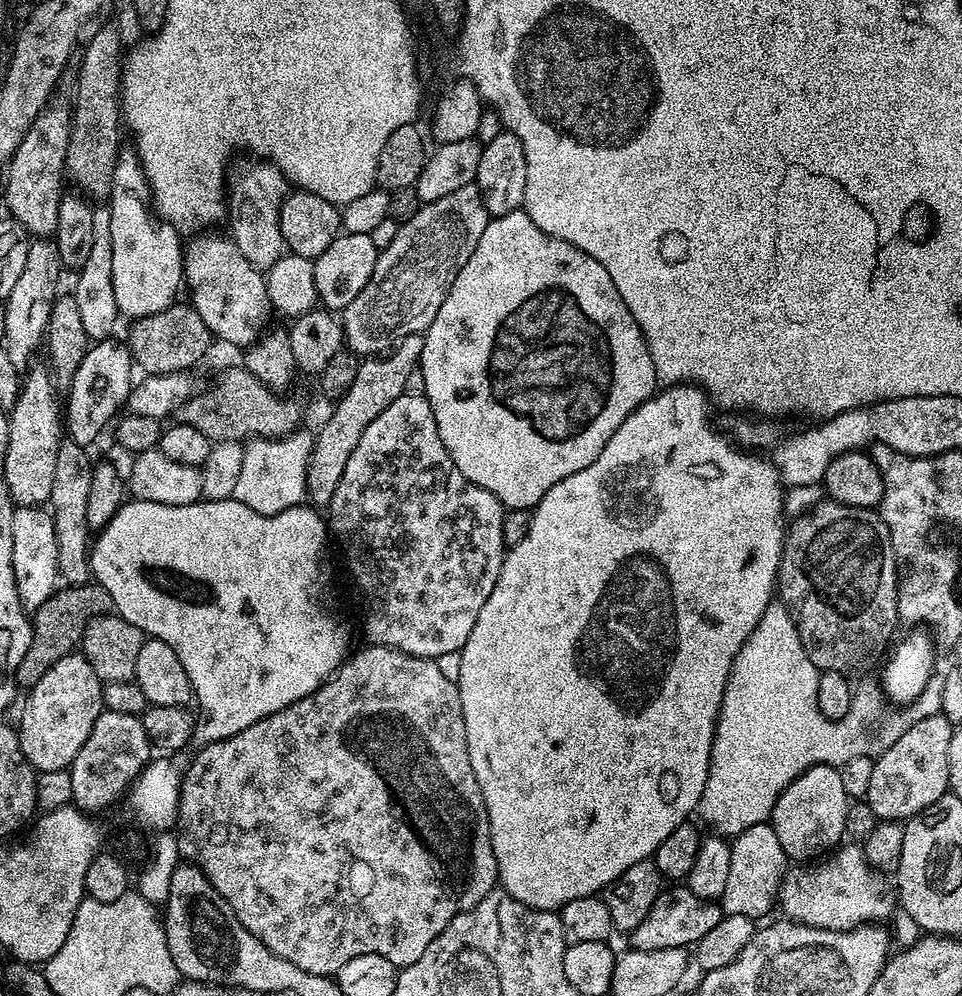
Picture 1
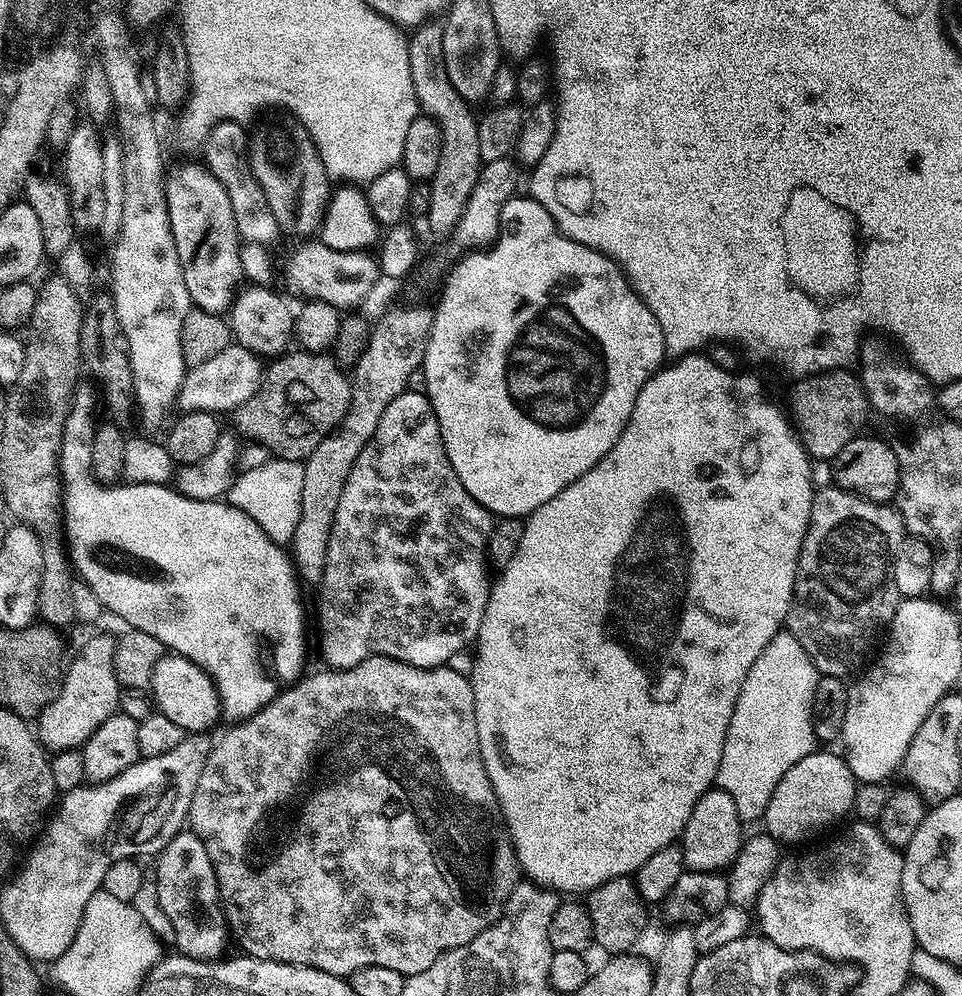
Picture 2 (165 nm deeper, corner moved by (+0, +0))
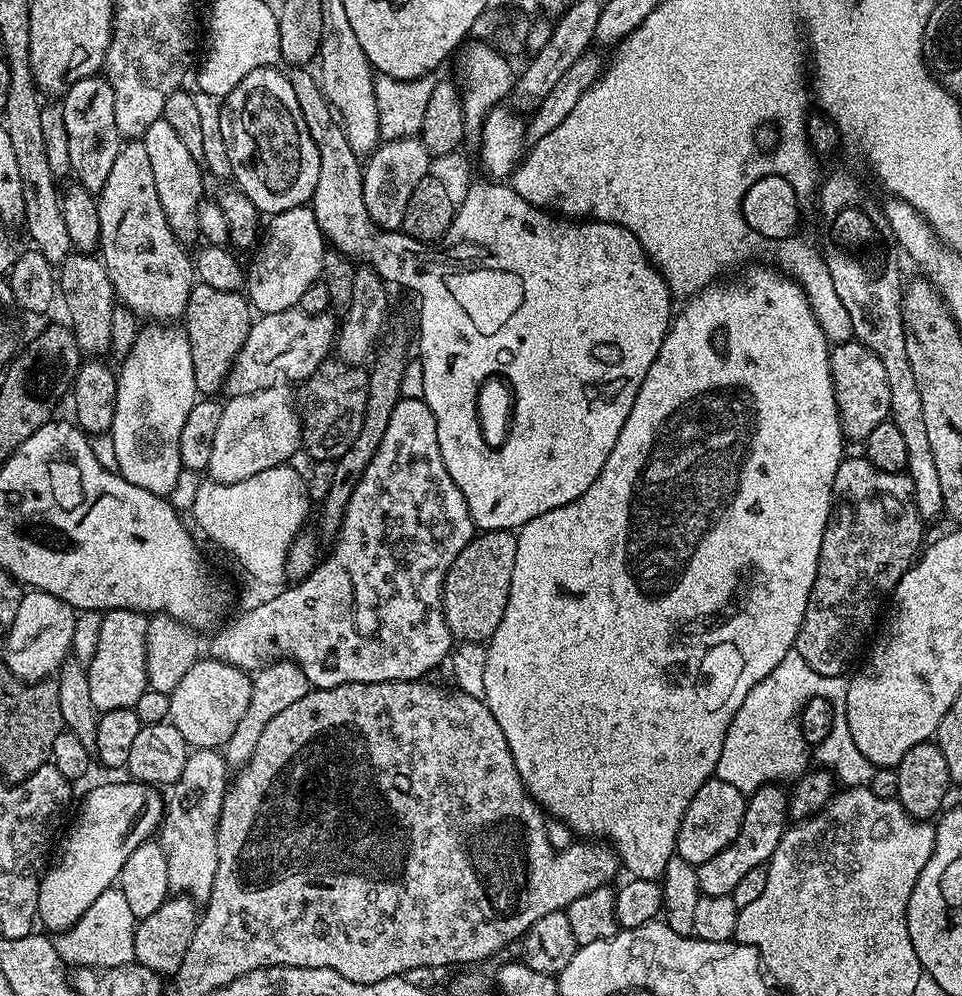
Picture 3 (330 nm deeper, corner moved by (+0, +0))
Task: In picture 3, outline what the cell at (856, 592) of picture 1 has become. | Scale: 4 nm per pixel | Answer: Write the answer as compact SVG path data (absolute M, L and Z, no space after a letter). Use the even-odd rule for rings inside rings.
M863 455L851 456L840 461L838 474L834 474L832 512L822 534L814 586L794 645L808 666L823 676L847 673L848 663L863 646L880 607L882 612L921 547L922 521L912 496L912 479L878 470Z

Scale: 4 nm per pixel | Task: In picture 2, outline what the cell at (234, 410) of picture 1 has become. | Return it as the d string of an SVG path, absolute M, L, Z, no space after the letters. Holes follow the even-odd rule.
M295 351L273 359L269 368L267 365L266 375L260 381L259 390L236 409L234 419L250 439L257 440L264 448L269 448L273 457L303 462L310 454L314 454L318 442L322 442L322 438L326 438L339 426L346 410L351 408L352 381L349 373L337 363L335 355L328 352Z

